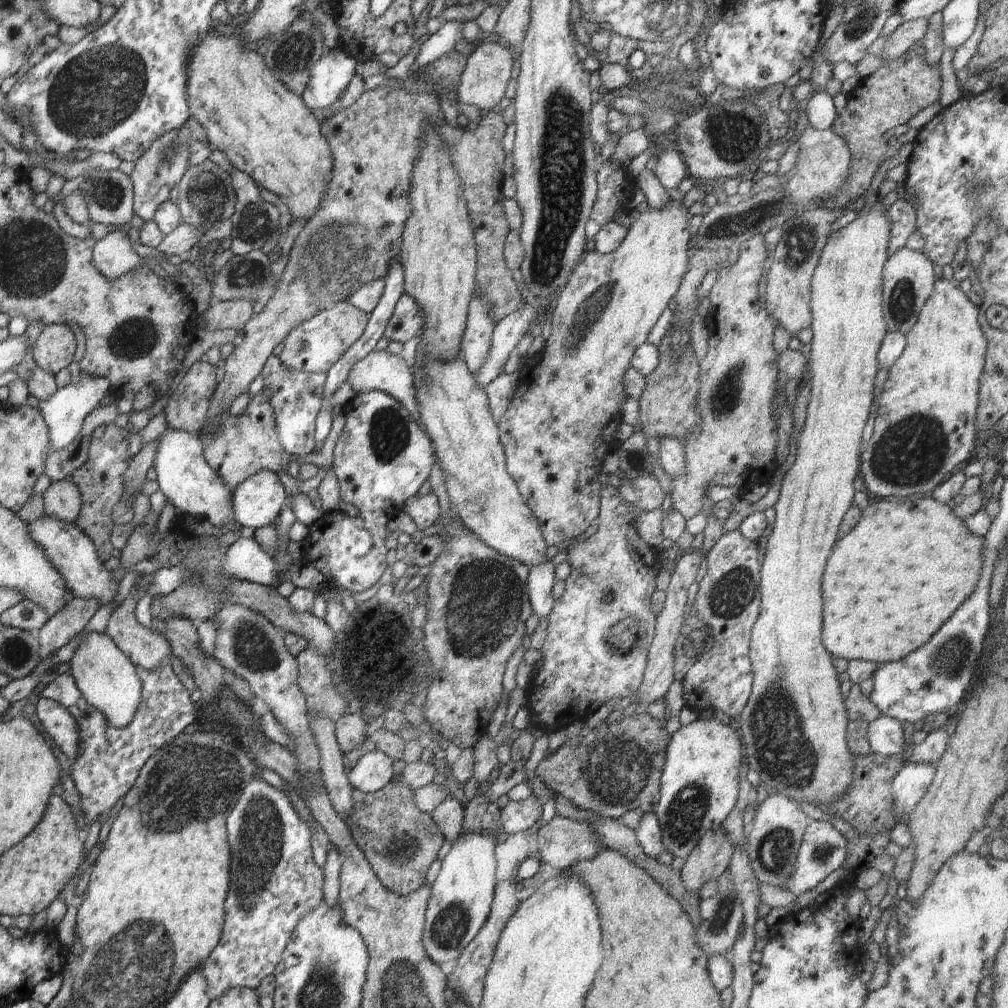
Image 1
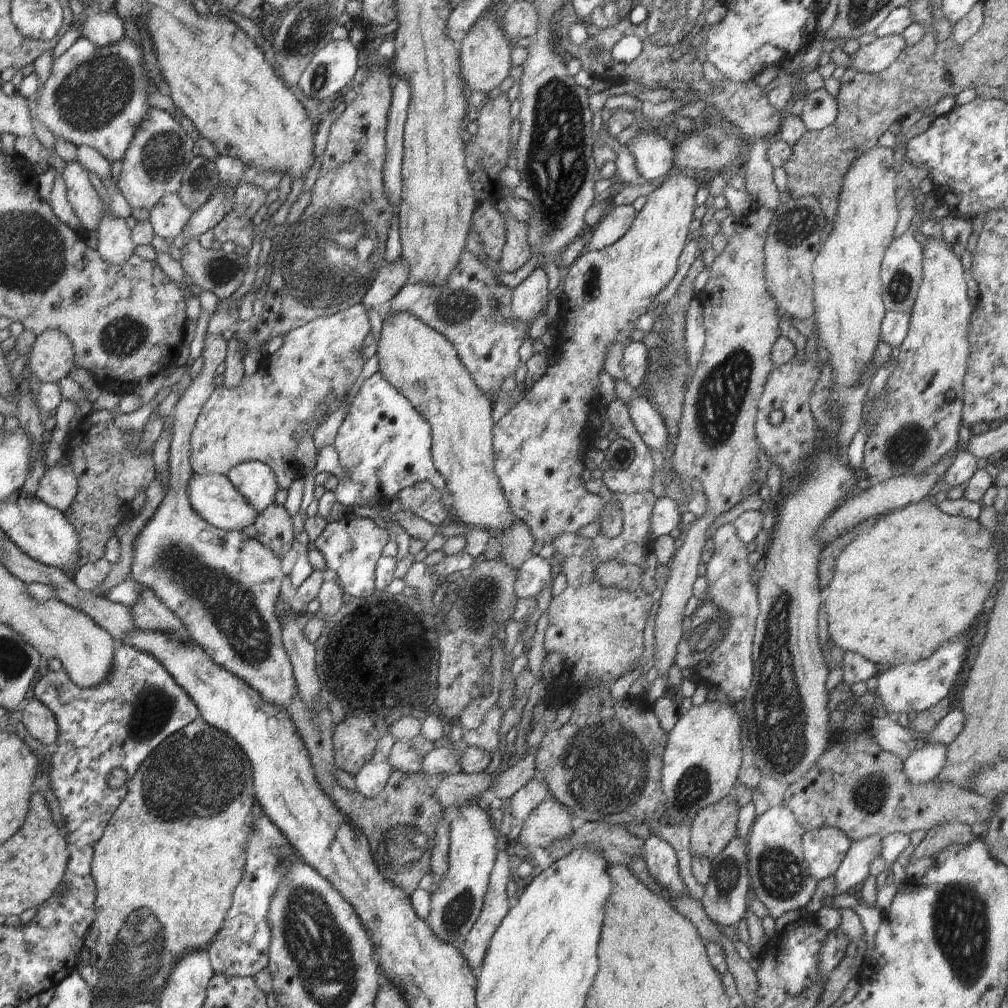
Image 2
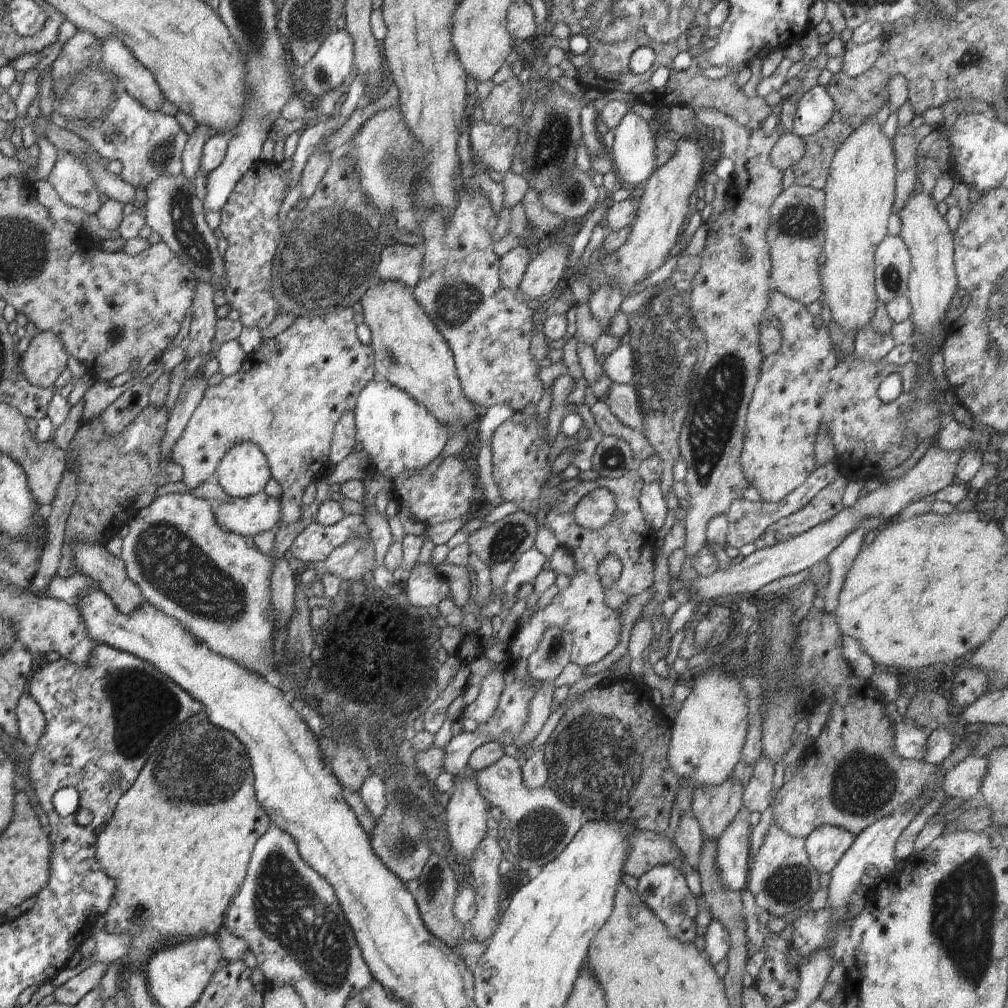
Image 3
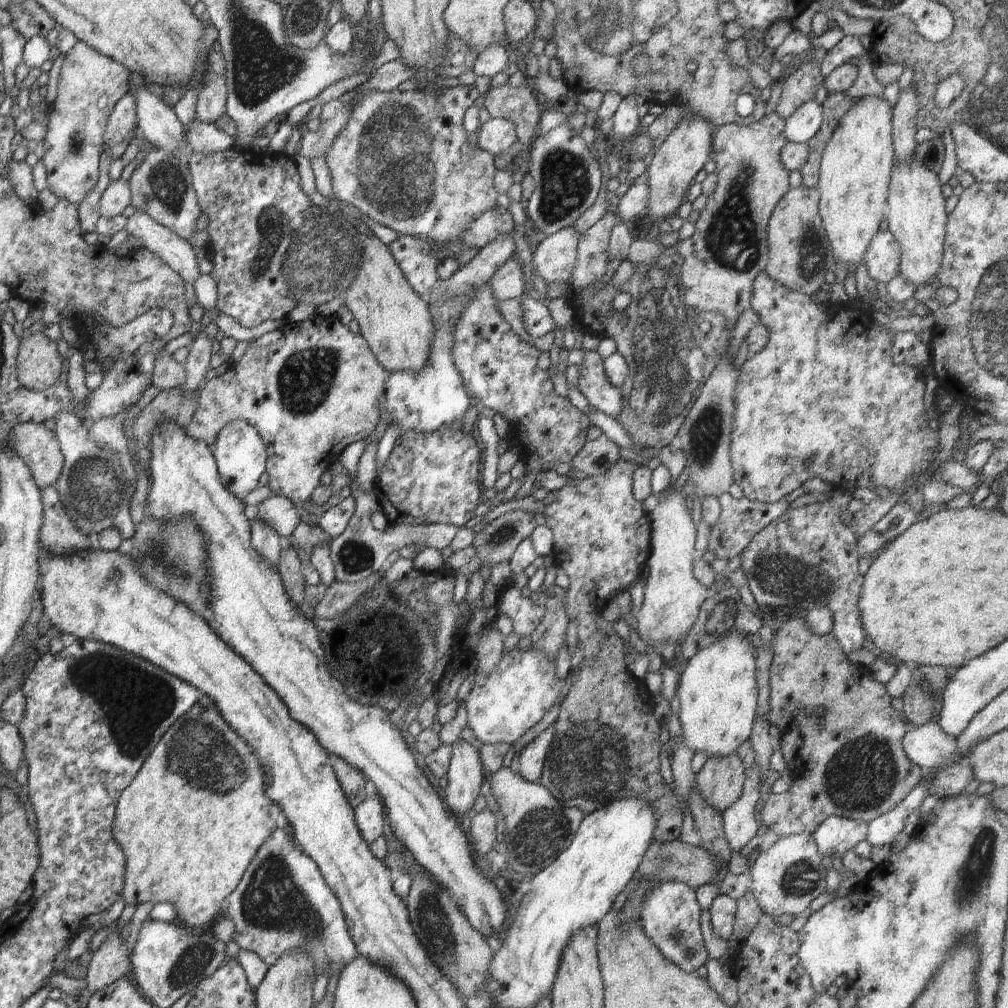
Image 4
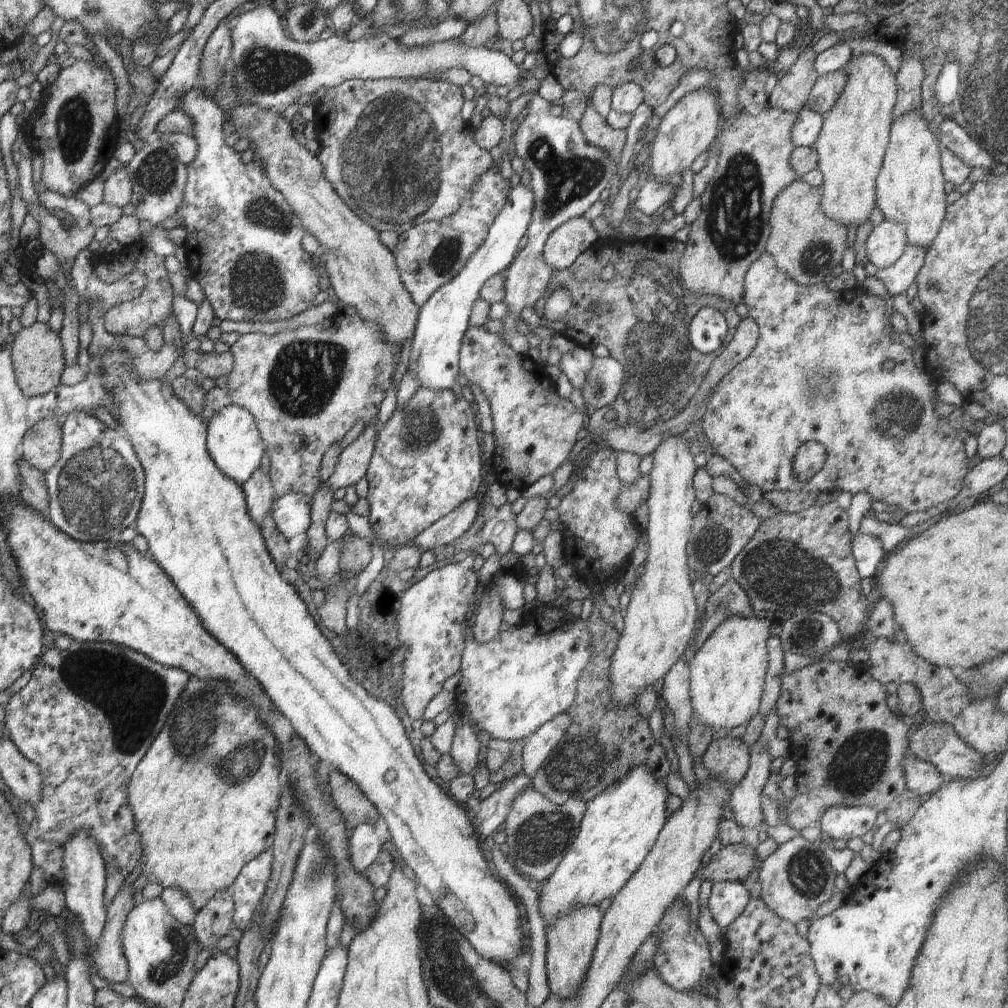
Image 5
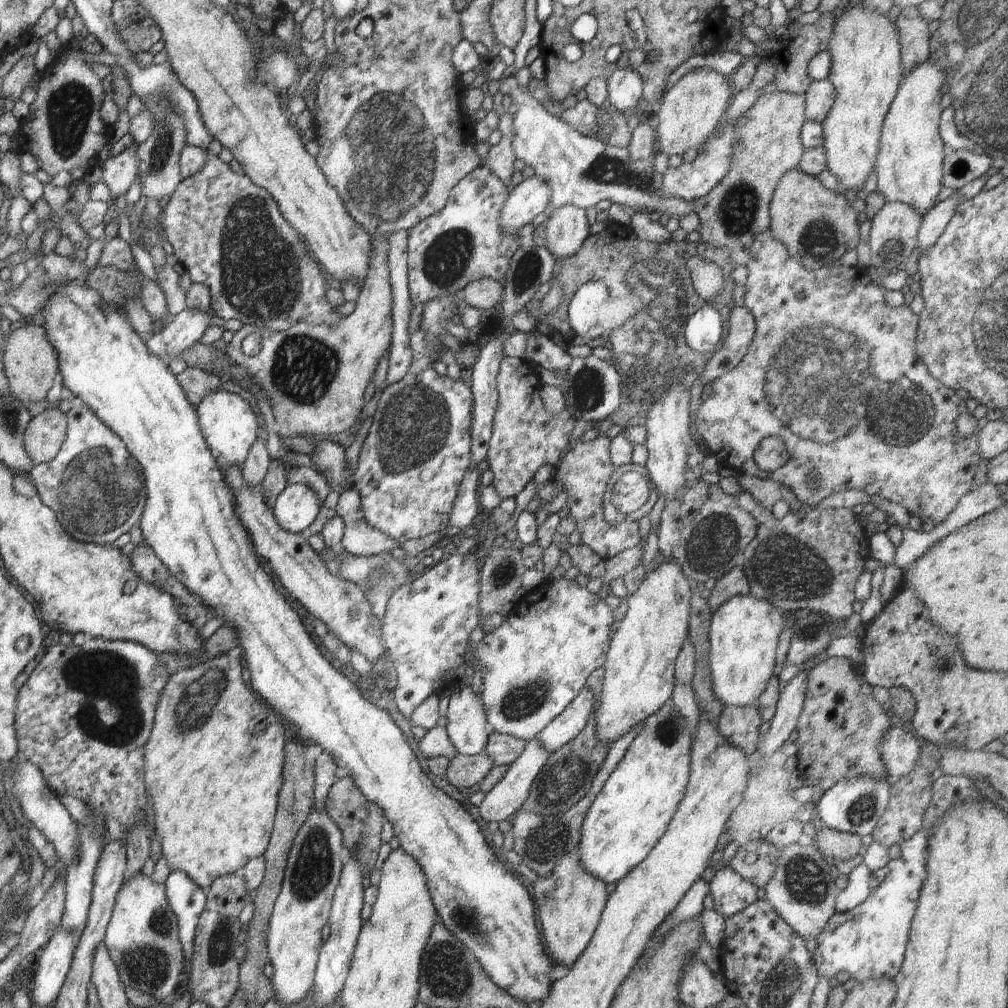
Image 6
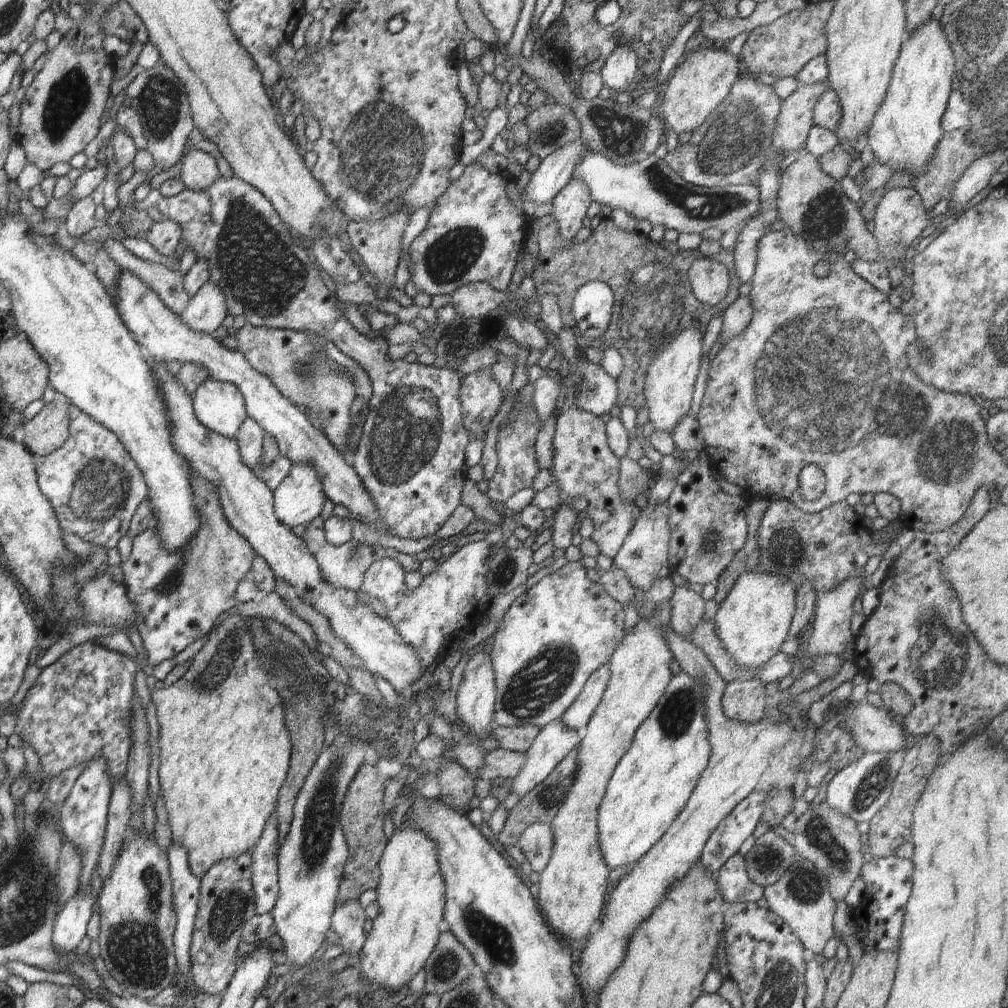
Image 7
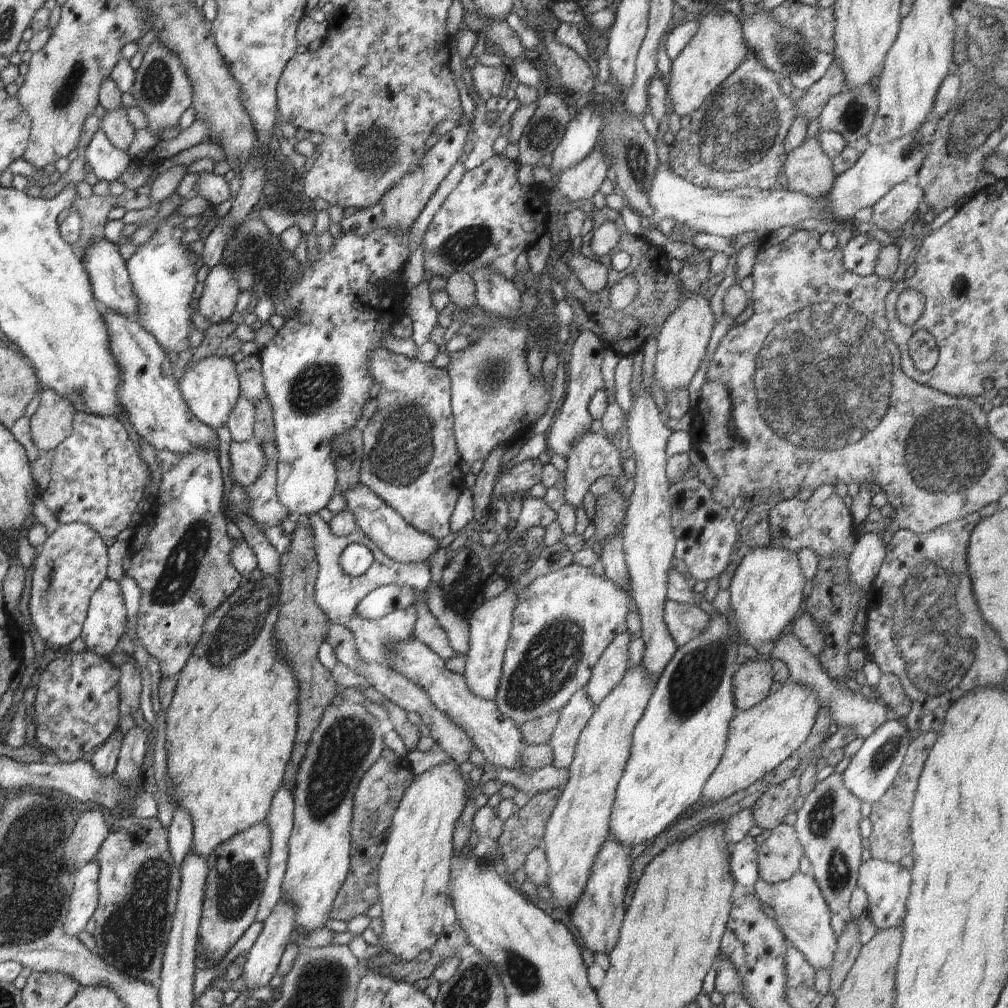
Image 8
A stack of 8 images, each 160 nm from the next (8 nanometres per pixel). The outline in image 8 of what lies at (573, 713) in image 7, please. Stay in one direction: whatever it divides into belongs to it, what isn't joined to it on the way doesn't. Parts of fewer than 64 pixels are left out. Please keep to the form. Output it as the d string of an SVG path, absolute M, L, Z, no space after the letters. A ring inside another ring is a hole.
M626 630L616 635L594 665L585 689L595 708L617 684L620 684L630 668L629 644L633 634Z

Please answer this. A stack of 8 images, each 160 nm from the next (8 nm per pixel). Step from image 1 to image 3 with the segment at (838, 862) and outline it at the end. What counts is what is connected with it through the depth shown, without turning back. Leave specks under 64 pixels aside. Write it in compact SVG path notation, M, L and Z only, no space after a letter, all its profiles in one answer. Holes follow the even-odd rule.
M821 825L805 838L805 849L812 866L821 874L832 872L854 841L855 836L845 828Z

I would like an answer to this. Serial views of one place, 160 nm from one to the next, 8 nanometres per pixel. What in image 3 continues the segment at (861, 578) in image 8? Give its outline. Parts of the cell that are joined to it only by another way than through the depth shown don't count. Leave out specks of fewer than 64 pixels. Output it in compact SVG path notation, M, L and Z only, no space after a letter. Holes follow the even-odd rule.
M744 806L717 838L717 867L720 878L733 891L744 890L748 880L751 846L751 812Z

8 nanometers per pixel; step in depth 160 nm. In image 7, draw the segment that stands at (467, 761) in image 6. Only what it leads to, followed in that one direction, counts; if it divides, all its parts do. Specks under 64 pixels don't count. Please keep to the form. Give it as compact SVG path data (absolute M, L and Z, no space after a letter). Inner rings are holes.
M502 748L489 753L484 752L483 757L485 758L485 765L478 775L472 774L474 780L478 778L492 780L499 776L515 779L527 761L526 753Z

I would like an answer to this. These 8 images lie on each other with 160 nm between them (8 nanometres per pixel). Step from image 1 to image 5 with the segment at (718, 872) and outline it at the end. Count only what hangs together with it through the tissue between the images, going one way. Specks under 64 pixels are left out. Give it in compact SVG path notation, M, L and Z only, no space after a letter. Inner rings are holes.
M727 735L712 739L703 754L704 766L710 777L718 777L736 786L748 770L749 750L740 737Z

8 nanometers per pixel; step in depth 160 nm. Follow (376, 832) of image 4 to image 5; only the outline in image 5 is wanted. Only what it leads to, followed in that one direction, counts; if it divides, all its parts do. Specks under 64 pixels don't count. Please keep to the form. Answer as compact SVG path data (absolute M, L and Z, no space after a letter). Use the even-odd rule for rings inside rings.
M359 824L354 828L352 836L348 839L348 844L352 868L357 873L367 873L366 869L374 864L374 860L381 850L380 842L374 833L374 825Z

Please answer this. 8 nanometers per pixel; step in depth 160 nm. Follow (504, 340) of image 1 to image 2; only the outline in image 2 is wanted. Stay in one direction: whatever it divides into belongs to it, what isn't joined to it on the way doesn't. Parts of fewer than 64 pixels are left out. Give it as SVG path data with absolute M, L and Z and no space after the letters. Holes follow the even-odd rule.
M535 269L526 280L513 289L511 310L514 318L530 326L548 306L549 271Z

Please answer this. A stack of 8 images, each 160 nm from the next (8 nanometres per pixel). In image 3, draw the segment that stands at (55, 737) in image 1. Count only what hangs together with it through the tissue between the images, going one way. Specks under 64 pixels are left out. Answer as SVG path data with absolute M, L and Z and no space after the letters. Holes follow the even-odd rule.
M24 693L18 699L15 711L18 723L18 738L27 747L34 746L46 728L42 709L30 695Z

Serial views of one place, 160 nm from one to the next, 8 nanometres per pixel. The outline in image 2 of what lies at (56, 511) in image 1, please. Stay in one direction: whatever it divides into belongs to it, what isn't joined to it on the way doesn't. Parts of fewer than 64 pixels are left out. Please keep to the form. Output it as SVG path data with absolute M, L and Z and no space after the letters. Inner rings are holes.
M64 460L45 468L39 478L36 496L52 508L67 513L78 492L77 476Z

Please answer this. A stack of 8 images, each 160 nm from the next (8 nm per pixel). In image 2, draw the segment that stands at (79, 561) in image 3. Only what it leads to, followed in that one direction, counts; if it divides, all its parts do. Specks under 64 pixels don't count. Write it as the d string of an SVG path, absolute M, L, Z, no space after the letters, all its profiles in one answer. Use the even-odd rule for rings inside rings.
M144 587L139 596L129 608L138 629L166 631L181 641L193 641L182 621L148 587Z

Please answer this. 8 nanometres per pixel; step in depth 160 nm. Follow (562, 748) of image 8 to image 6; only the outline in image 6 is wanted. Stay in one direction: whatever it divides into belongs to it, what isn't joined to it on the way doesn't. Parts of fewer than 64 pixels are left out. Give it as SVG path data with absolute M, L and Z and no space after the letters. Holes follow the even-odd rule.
M536 737L527 741L522 754L508 766L503 778L486 794L485 799L479 806L479 813L482 818L489 823L490 821L508 820L508 818L514 816L526 802L534 779L540 774L542 768L546 766L545 762L548 762L551 754L552 752L544 748Z

